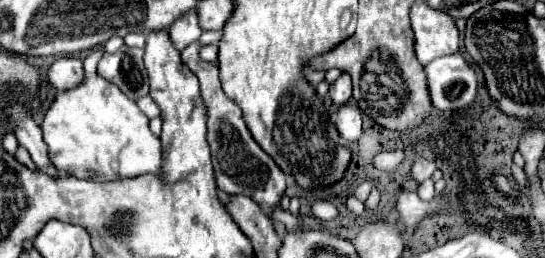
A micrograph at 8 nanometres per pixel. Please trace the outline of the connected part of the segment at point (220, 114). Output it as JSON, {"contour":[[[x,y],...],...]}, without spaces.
{"contour":[[[193,42],[191,46],[187,46],[181,52],[181,60],[189,66],[189,70],[193,70],[193,74],[201,82],[201,96],[203,96],[203,100],[207,104],[207,112],[209,112],[207,140],[211,146],[217,186],[227,194],[245,194],[245,196],[253,198],[257,204],[273,208],[279,204],[281,196],[285,194],[285,174],[283,174],[283,170],[279,170],[275,160],[269,154],[265,154],[259,148],[259,144],[251,138],[251,134],[243,122],[241,108],[223,94],[217,64],[203,62],[199,58],[199,48],[201,48],[201,44]]]}

